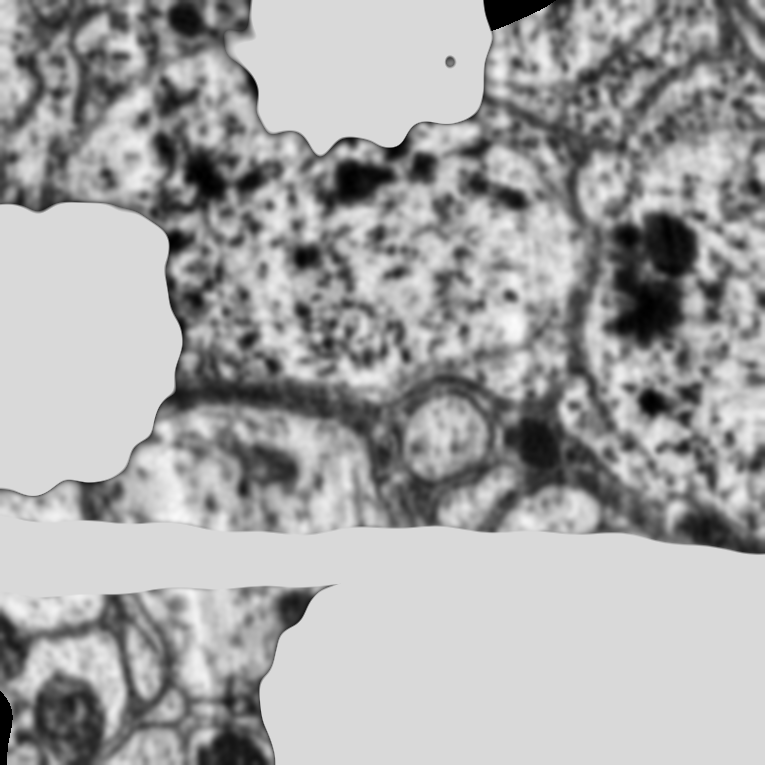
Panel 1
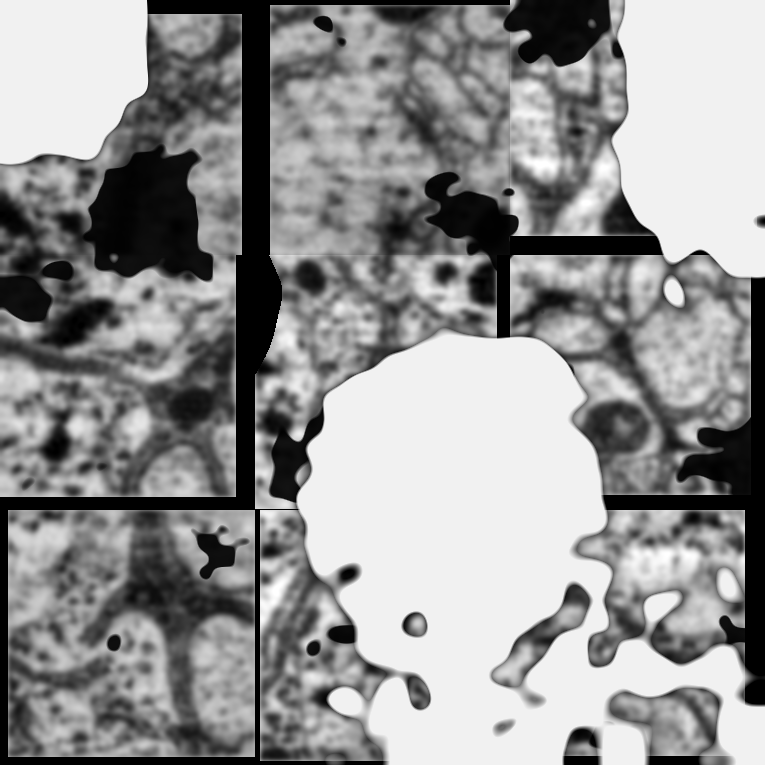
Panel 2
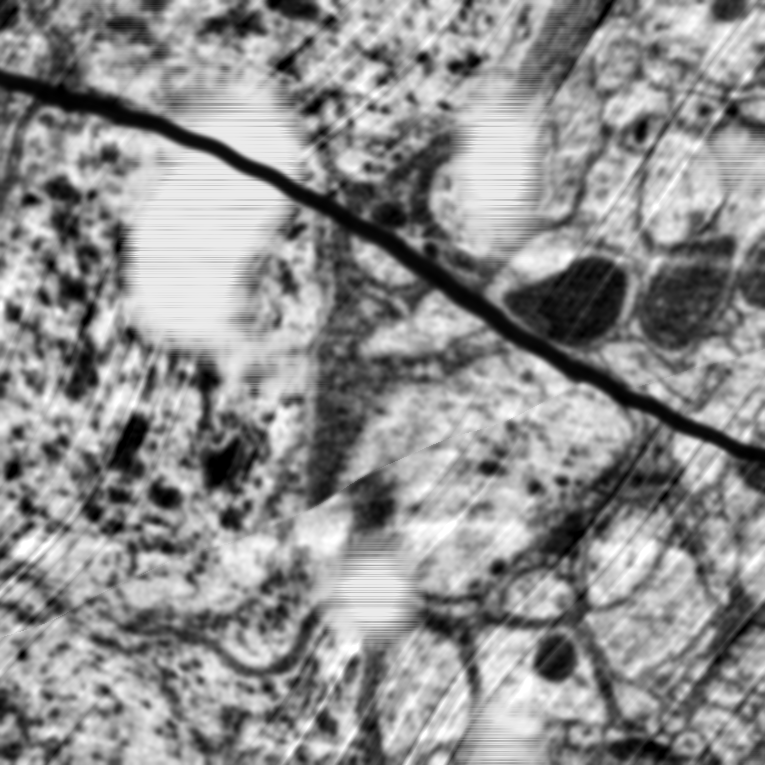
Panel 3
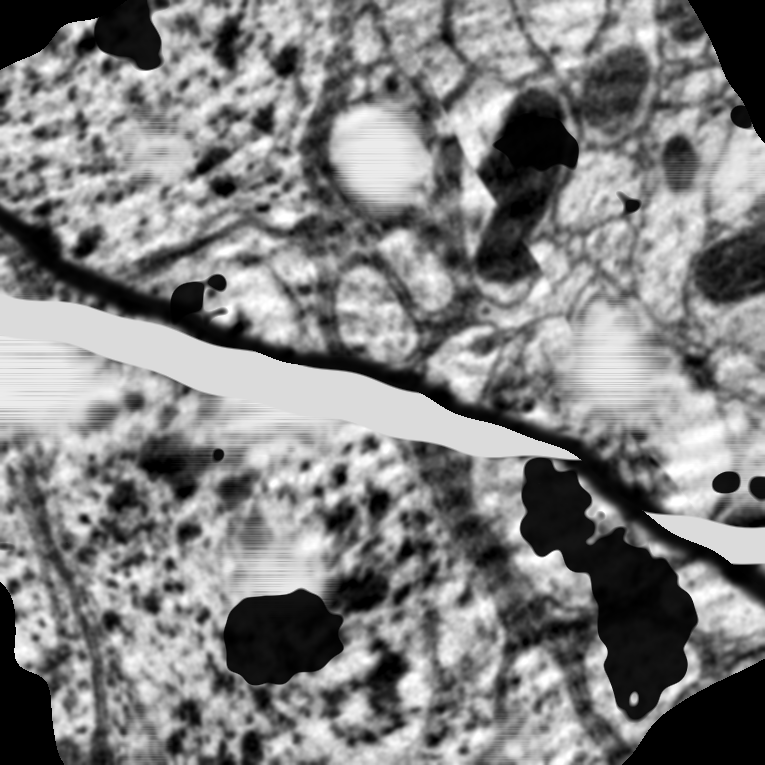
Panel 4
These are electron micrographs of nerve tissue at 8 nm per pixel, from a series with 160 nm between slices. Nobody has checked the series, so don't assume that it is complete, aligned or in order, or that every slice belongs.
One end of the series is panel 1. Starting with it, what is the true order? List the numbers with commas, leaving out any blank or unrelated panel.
1, 2, 3, 4

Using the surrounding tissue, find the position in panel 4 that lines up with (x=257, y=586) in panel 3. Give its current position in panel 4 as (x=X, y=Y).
(x=433, y=699)

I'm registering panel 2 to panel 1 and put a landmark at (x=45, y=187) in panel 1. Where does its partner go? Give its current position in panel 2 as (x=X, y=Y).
(x=672, y=651)

